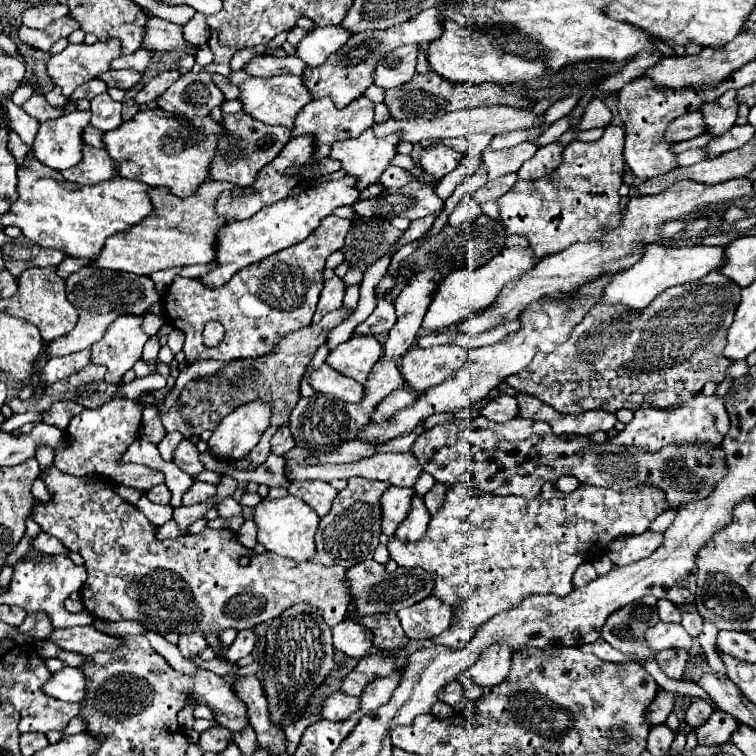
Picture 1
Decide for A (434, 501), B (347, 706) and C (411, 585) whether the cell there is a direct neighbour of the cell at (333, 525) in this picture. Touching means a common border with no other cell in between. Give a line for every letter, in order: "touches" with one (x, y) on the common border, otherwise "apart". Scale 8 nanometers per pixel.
A: apart
B: apart
C: touches (359, 562)

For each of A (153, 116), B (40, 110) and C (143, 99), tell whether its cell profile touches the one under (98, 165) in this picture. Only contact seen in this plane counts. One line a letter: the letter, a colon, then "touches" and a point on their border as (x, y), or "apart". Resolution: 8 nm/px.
A: touches (111, 159)
B: apart
C: apart

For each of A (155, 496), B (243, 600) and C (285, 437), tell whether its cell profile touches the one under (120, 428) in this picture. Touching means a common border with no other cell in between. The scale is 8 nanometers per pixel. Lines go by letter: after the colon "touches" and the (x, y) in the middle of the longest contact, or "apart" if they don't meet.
A: touches (153, 487)
B: touches (66, 473)
C: apart

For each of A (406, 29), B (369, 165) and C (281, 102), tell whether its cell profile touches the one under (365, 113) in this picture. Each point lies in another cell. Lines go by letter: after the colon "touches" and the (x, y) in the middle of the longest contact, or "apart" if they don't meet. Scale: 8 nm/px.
A: touches (334, 102)
B: touches (347, 139)
C: touches (298, 112)

